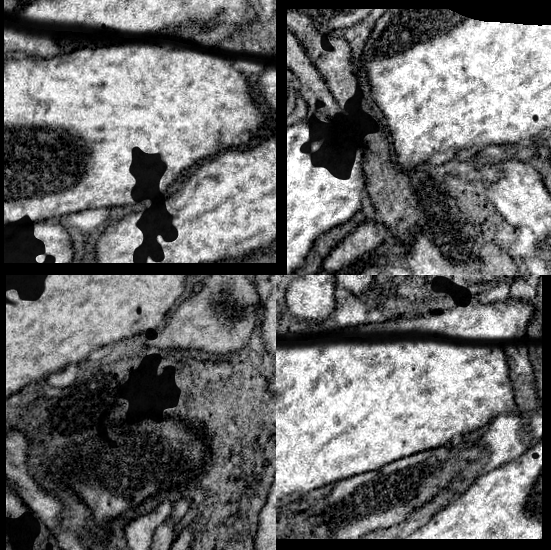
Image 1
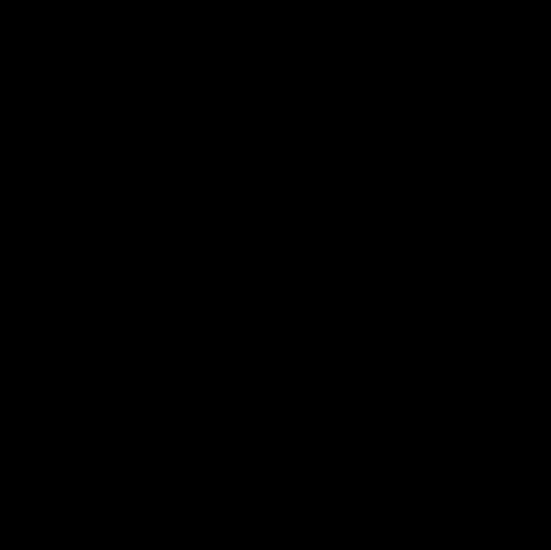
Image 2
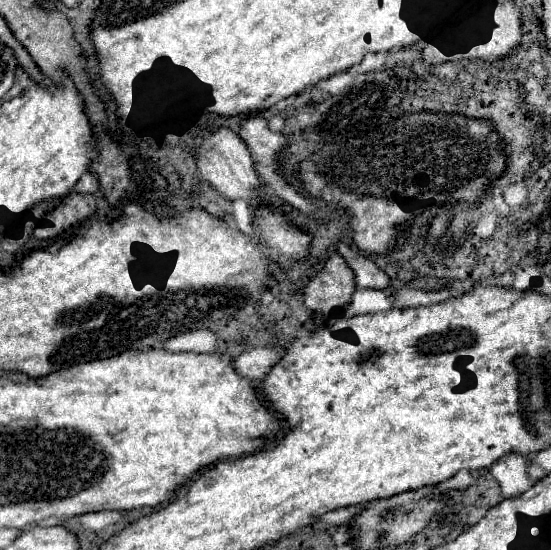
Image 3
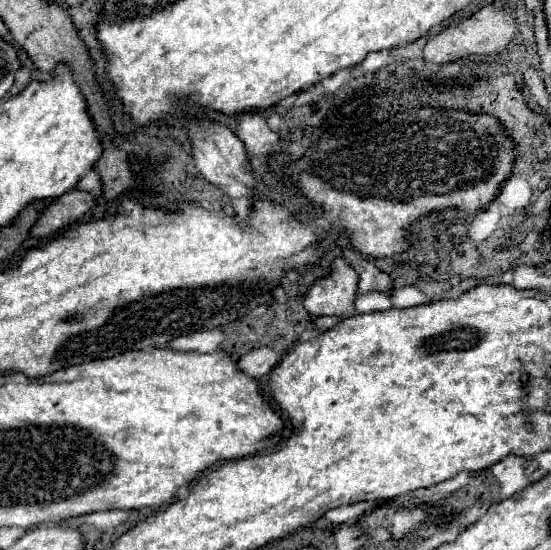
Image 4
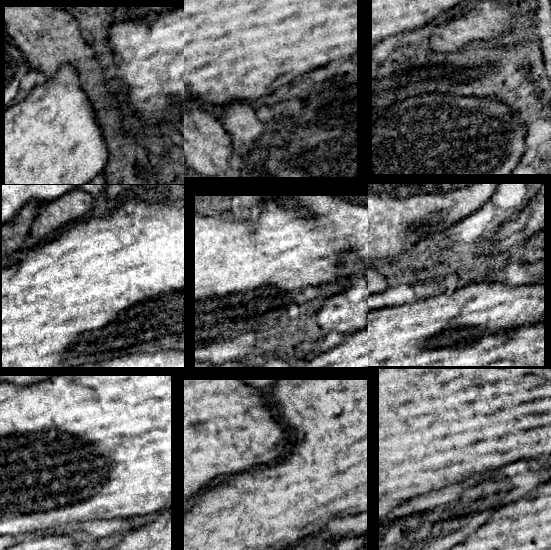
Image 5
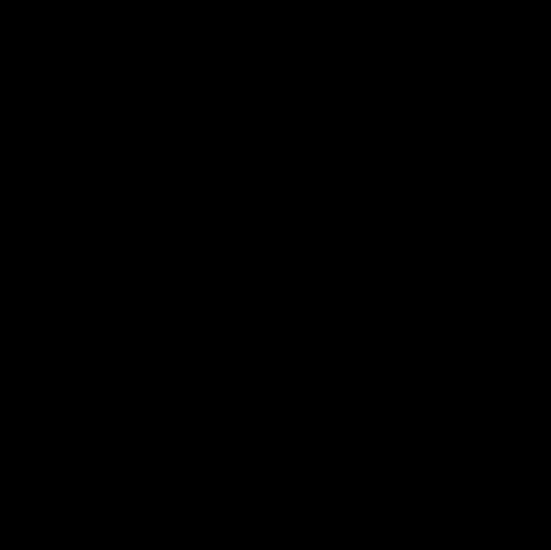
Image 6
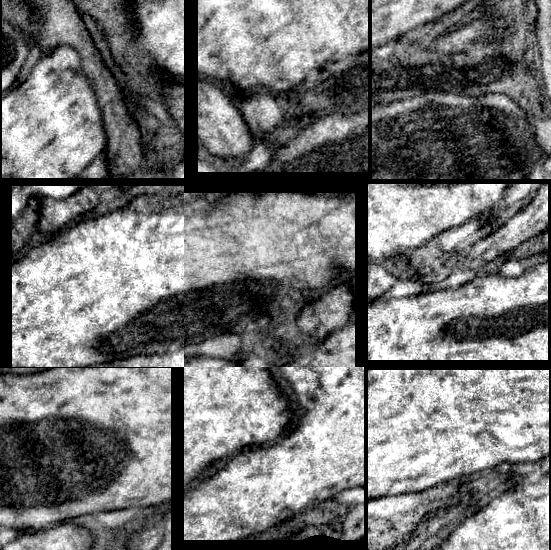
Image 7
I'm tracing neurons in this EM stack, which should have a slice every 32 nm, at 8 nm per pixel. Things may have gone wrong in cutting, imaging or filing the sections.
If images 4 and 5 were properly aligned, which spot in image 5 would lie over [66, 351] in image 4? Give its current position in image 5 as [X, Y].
[67, 352]

